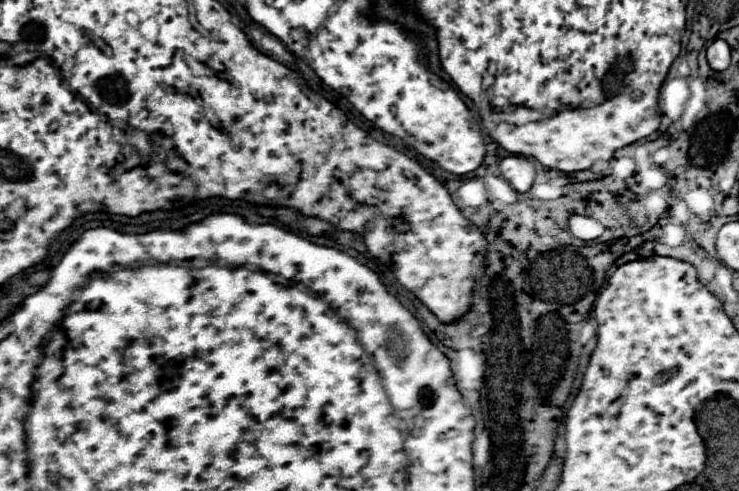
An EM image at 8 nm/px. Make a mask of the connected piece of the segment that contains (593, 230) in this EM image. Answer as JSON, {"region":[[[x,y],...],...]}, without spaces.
{"region":[[[574,214],[574,216],[568,218],[568,230],[574,238],[580,238],[580,240],[588,242],[588,240],[596,240],[598,236],[602,236],[604,226],[594,218]]]}

